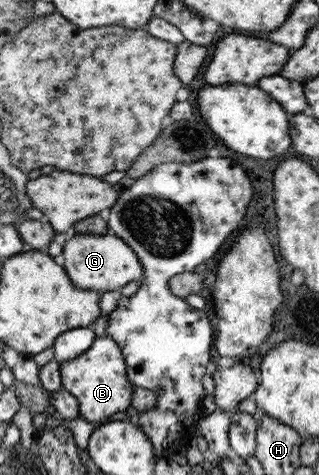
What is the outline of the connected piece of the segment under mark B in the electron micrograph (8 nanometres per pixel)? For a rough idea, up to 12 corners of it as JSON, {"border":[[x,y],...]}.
{"border":[[109,337],[59,365],[79,417],[99,427],[131,406],[134,386]]}

